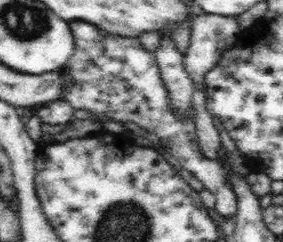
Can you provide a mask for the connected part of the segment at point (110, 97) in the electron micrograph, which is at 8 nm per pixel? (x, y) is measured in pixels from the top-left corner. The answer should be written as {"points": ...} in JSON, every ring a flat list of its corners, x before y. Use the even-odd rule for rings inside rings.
{"points":[[76,20,70,24,70,29,75,48,71,58,60,69,65,89,62,99,74,109,104,114,116,118,117,122,133,122,153,132,164,146,168,146,175,160,215,195,214,209,227,219,234,218,237,195,227,180,227,171,217,159,207,158,199,151,194,121,183,119,171,109,169,91,161,79,154,53,147,51,138,38,113,36,87,22]]}

